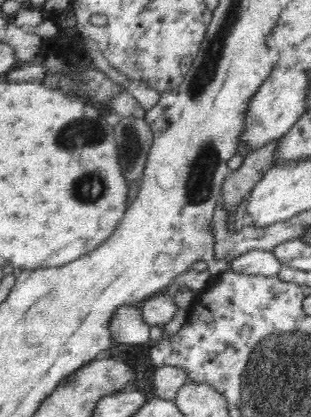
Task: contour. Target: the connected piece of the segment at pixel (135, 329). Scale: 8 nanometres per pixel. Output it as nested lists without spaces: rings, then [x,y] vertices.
[[[118,306],[110,316],[110,339],[114,338],[117,344],[124,342],[124,344],[138,344],[148,342],[151,339],[152,327],[142,318],[140,310],[136,306]]]

